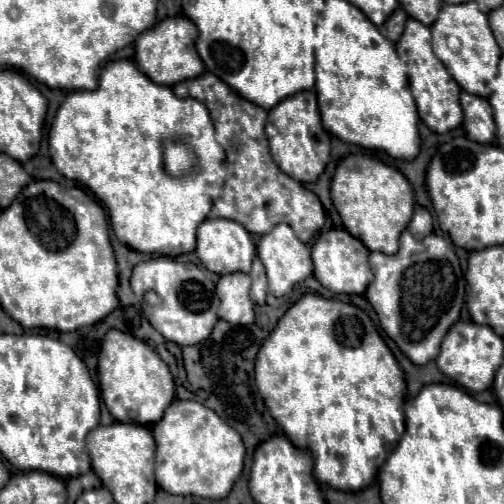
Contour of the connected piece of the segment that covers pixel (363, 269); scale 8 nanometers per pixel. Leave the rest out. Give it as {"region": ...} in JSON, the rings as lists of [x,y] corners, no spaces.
{"region":[[[329,230],[323,232],[313,248],[313,264],[315,264],[315,278],[335,294],[363,294],[367,284],[371,282],[371,268],[367,264],[369,250],[363,246],[361,240],[353,238],[347,230]]]}

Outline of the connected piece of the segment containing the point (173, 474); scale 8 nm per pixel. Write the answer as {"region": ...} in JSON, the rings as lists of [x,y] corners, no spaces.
{"region":[[[175,400],[165,416],[153,426],[153,438],[157,442],[155,450],[155,480],[159,488],[163,488],[169,494],[181,494],[181,496],[199,496],[207,500],[223,500],[231,492],[235,480],[243,472],[243,460],[245,460],[245,446],[241,436],[225,424],[213,410],[207,406],[193,402],[193,400]]]}

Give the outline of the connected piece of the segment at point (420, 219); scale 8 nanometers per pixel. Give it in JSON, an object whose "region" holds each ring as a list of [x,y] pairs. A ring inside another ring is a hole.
{"region":[[[417,206],[417,208],[415,208],[415,214],[413,214],[413,220],[409,222],[409,228],[407,228],[407,230],[409,230],[413,236],[419,236],[419,238],[429,236],[429,234],[433,232],[433,218],[431,218],[429,210]]]}

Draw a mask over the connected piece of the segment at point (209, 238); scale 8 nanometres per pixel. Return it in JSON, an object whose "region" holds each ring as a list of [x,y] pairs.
{"region":[[[205,220],[197,228],[197,258],[201,264],[215,274],[227,274],[227,272],[249,272],[251,260],[255,256],[255,244],[251,240],[251,234],[233,220]]]}

